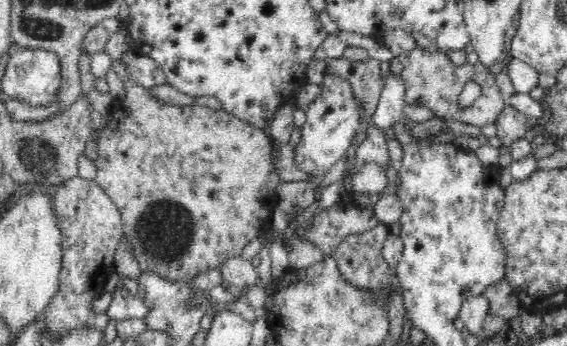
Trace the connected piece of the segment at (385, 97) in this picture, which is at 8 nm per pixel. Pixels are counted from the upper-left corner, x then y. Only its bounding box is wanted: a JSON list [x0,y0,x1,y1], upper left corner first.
[370,63,405,132]

